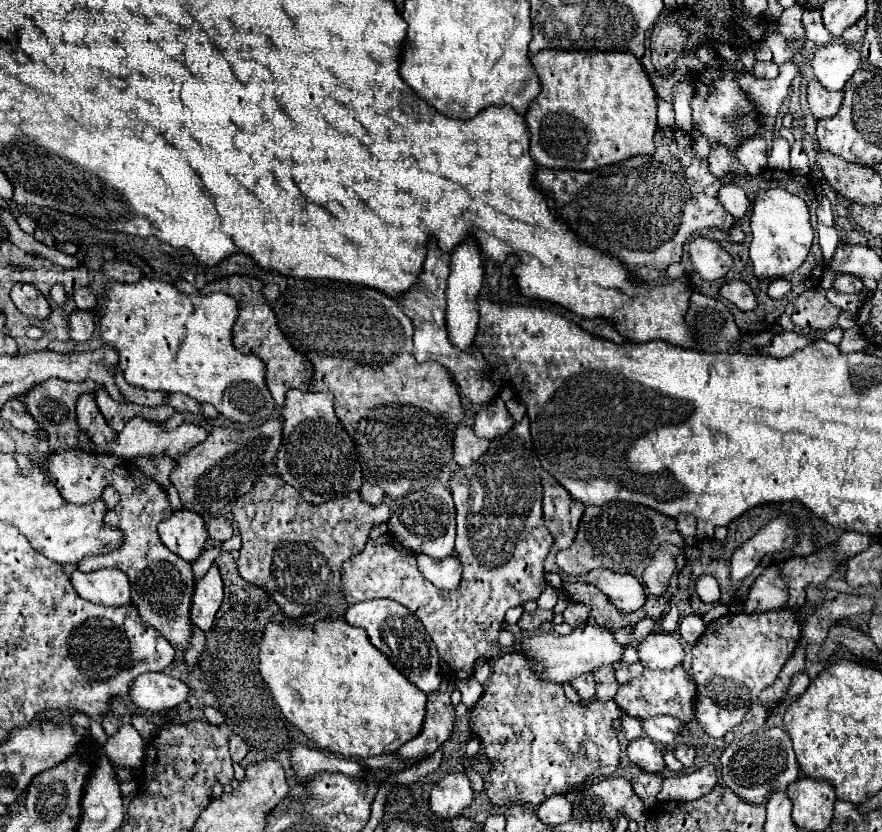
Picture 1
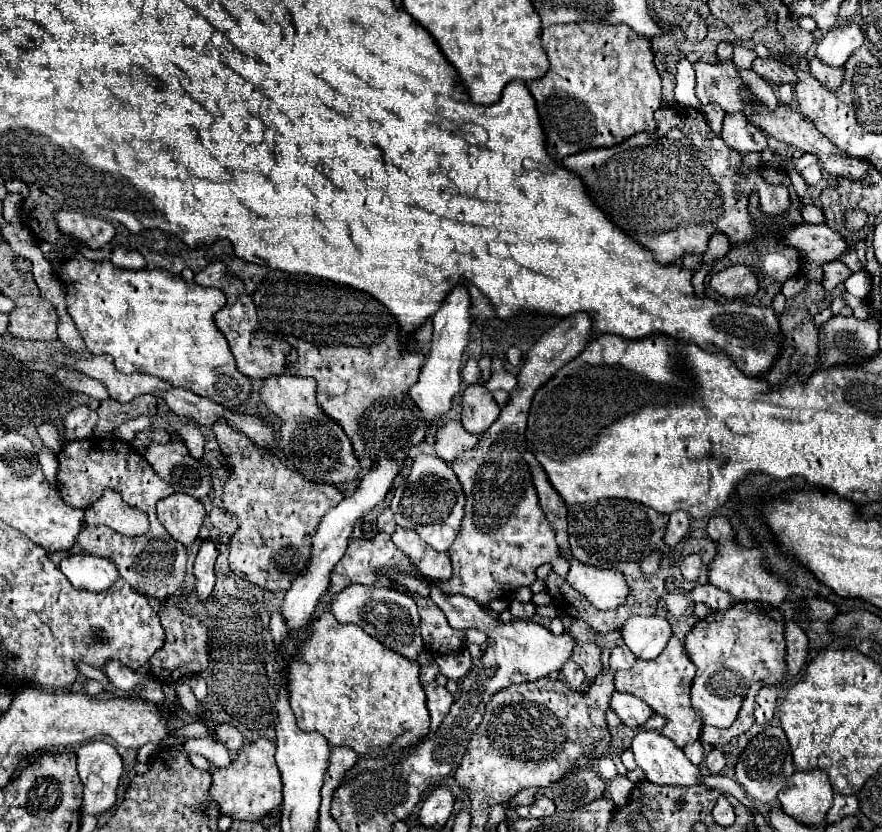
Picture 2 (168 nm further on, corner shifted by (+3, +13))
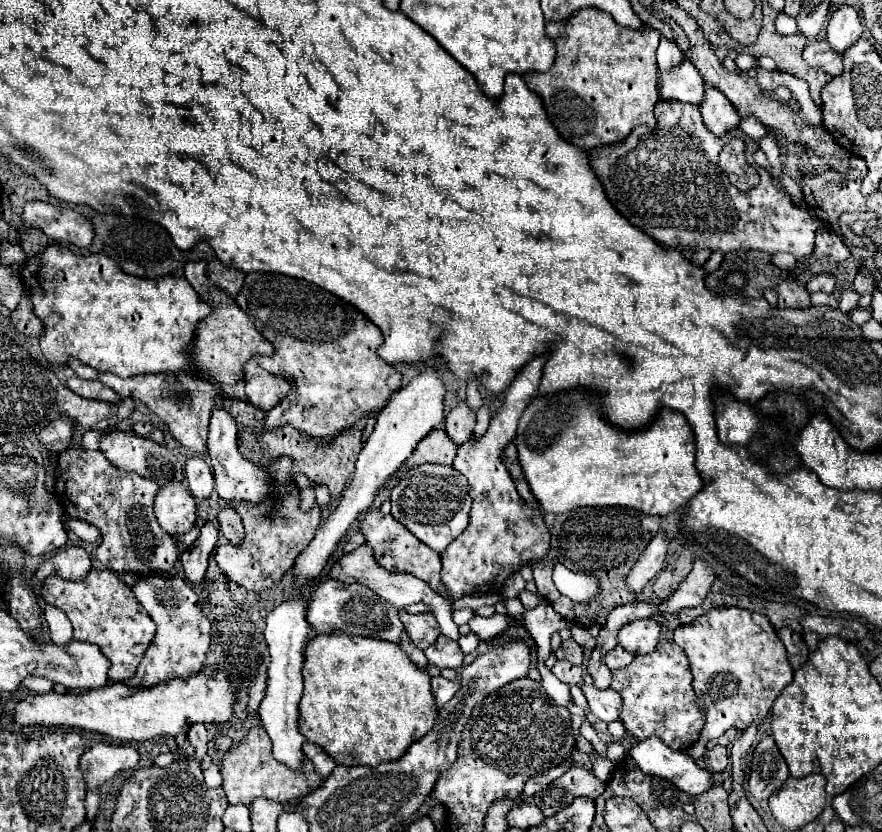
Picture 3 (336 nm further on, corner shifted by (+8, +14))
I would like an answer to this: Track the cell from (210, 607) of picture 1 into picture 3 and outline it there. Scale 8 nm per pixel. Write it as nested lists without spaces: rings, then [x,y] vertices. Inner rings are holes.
[[[204,524],[200,528],[200,536],[194,542],[194,546],[186,548],[184,554],[180,556],[184,574],[192,584],[202,582],[202,578],[206,574],[206,568],[208,568],[208,558],[210,558],[214,546],[216,546],[216,540],[218,540],[218,532],[212,526]]]

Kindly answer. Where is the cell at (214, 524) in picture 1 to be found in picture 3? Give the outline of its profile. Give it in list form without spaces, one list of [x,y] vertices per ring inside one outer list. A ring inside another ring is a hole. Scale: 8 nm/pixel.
[[[226,508],[218,512],[218,522],[220,522],[221,533],[232,540],[232,544],[240,544],[244,540],[244,526],[240,520],[240,514],[234,512],[234,508]]]

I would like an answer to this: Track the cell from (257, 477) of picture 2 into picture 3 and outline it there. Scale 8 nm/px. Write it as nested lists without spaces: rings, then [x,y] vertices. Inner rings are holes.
[[[298,490],[290,498],[282,498],[278,494],[270,494],[264,504],[252,506],[252,504],[234,504],[236,512],[242,516],[246,538],[240,548],[232,544],[224,544],[216,548],[216,562],[220,570],[236,584],[244,586],[252,592],[262,592],[270,586],[274,586],[288,568],[292,568],[294,558],[312,542],[316,528],[320,524],[320,508],[314,506],[308,512],[302,512],[298,508]]]

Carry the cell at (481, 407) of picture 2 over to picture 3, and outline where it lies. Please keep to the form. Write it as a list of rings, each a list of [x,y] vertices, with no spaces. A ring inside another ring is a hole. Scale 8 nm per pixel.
[[[458,404],[454,410],[448,412],[444,420],[444,430],[448,438],[460,446],[472,438],[474,424],[476,424],[476,414],[466,404]]]

